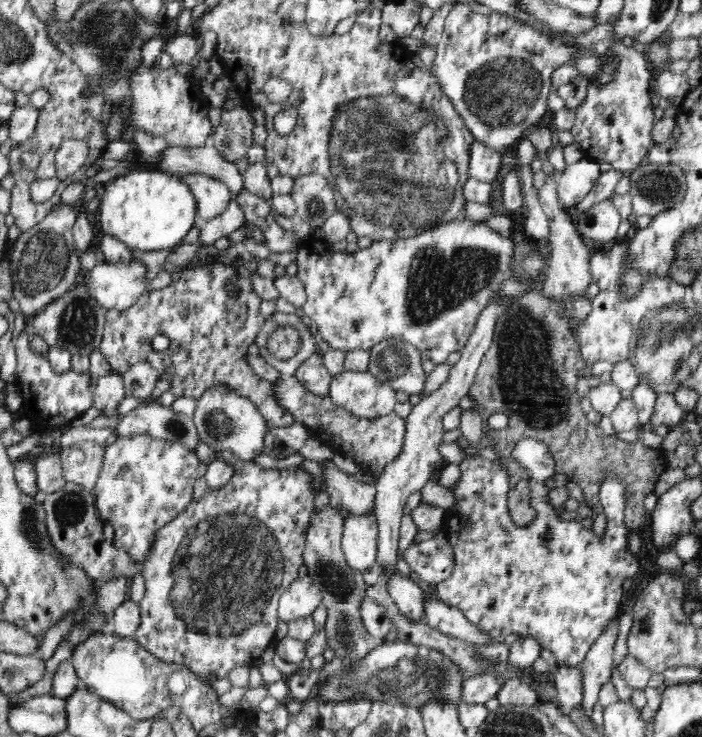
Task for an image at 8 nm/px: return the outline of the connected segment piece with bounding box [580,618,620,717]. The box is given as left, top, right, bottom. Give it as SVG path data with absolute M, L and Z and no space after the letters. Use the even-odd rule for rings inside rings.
M619 618L612 620L608 628L600 634L600 638L594 642L587 652L584 662L580 664L582 671L583 699L582 713L592 714L592 708L596 702L599 702L600 687L610 681L612 674L612 654L614 643L618 640Z

